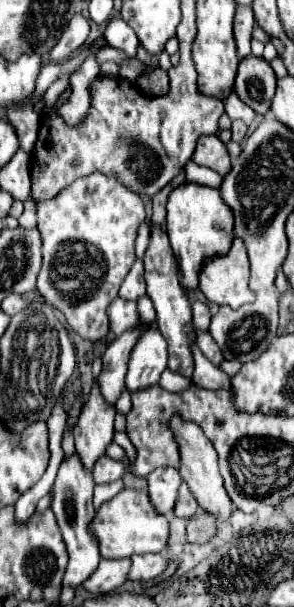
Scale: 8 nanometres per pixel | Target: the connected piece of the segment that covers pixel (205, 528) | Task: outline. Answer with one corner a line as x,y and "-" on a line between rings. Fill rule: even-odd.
203,511
203,513
195,513
193,517
189,517
186,536
189,543
201,543
203,545
209,539
213,539
215,535
217,535
217,515
213,517
207,511

